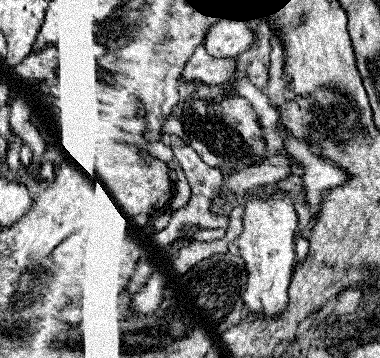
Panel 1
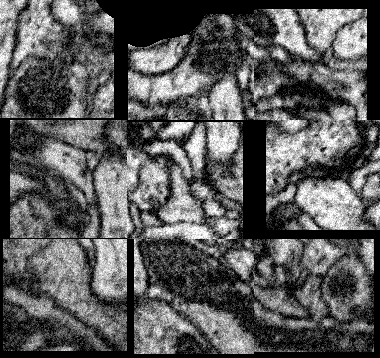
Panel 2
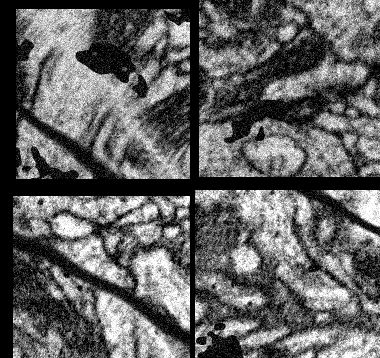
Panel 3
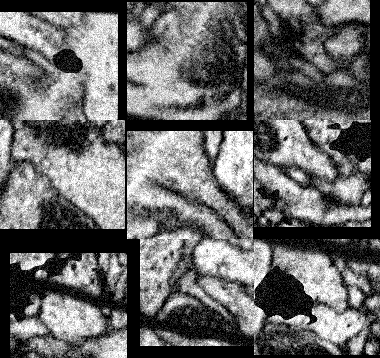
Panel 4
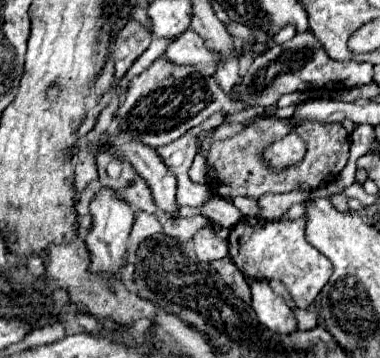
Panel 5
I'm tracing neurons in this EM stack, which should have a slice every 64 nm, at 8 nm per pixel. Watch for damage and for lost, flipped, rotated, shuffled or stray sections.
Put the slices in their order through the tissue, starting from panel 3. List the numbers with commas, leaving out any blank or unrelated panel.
3, 5, 1, 2, 4

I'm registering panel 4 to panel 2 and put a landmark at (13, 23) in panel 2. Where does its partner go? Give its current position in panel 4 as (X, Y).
(161, 269)

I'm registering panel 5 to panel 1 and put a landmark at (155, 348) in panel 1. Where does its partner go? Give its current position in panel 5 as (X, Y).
(260, 350)

